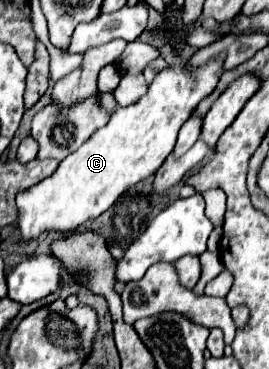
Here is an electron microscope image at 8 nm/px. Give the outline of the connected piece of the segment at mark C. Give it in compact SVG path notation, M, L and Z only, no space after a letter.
M216 58L210 64L202 68L190 68L190 66L170 66L168 70L162 70L154 82L148 86L148 92L136 102L126 108L118 108L108 124L104 128L98 128L76 152L66 156L54 174L38 182L36 186L30 186L28 190L18 192L16 206L18 206L18 234L20 242L36 240L44 232L74 232L78 226L82 226L88 220L98 218L102 212L106 212L120 194L124 194L134 184L142 182L144 178L152 176L162 164L164 158L172 152L176 144L176 136L180 126L190 118L190 112L198 106L202 98L206 98L218 84L222 74L222 60Z

